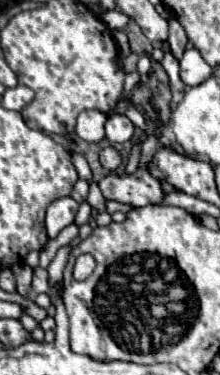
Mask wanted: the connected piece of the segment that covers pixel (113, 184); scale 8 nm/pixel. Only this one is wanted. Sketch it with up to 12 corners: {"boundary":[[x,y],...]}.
{"boundary":[[156,136],[142,144],[140,164],[132,174],[110,174],[100,180],[106,200],[136,208],[158,204],[160,182],[148,162],[158,150]]}

